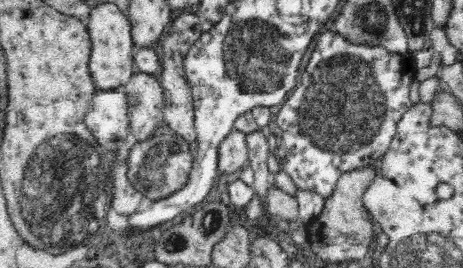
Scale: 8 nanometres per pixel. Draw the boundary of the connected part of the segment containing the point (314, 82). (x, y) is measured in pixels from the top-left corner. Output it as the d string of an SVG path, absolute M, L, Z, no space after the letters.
M330 30L316 37L315 49L313 49L311 58L300 75L299 84L289 93L287 99L282 103L282 107L275 119L277 125L281 128L281 131L283 131L281 145L277 146L277 155L279 155L281 170L291 177L298 190L313 191L315 194L323 195L326 199L329 195L333 194L338 180L344 174L352 170L373 166L377 161L383 158L383 155L389 150L392 139L395 137L398 121L414 104L409 98L409 89L411 89L411 85L413 85L416 71L417 66L415 66L415 60L408 52L398 54L390 52L380 46L371 48L363 45L353 45L334 30Z

